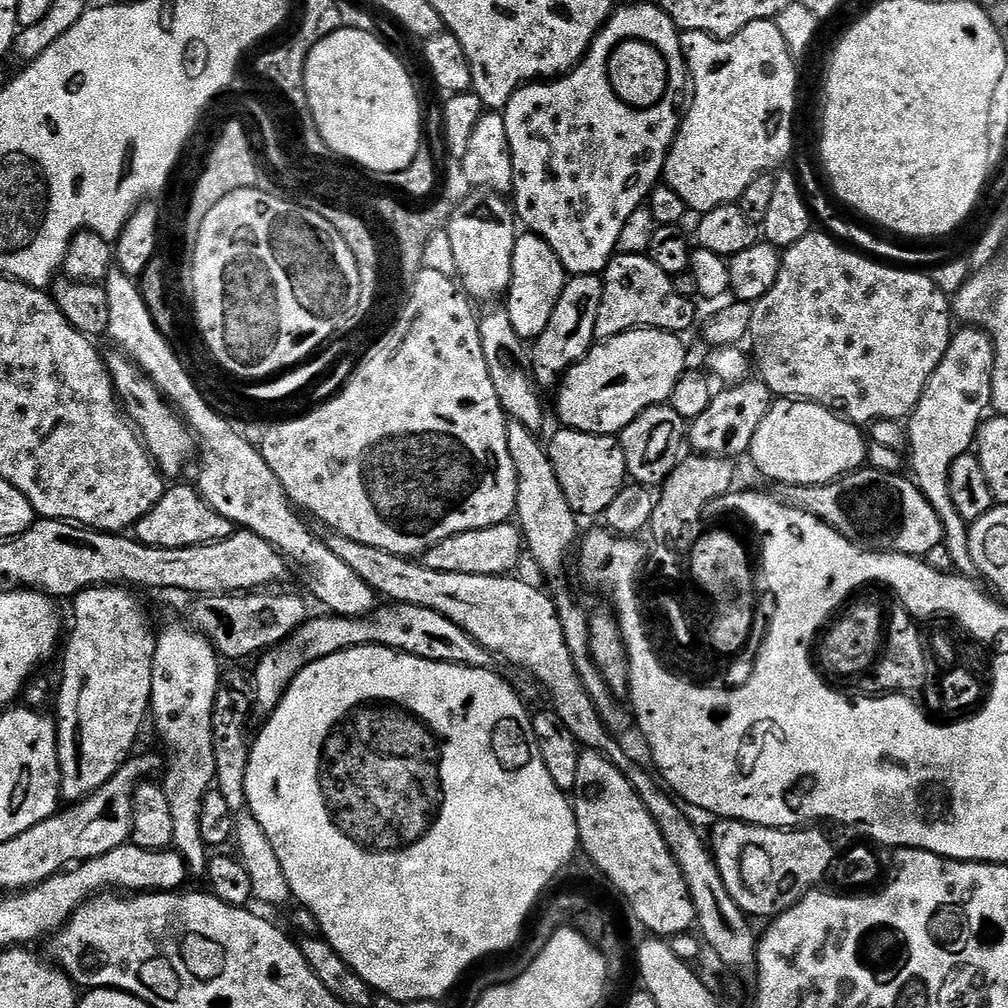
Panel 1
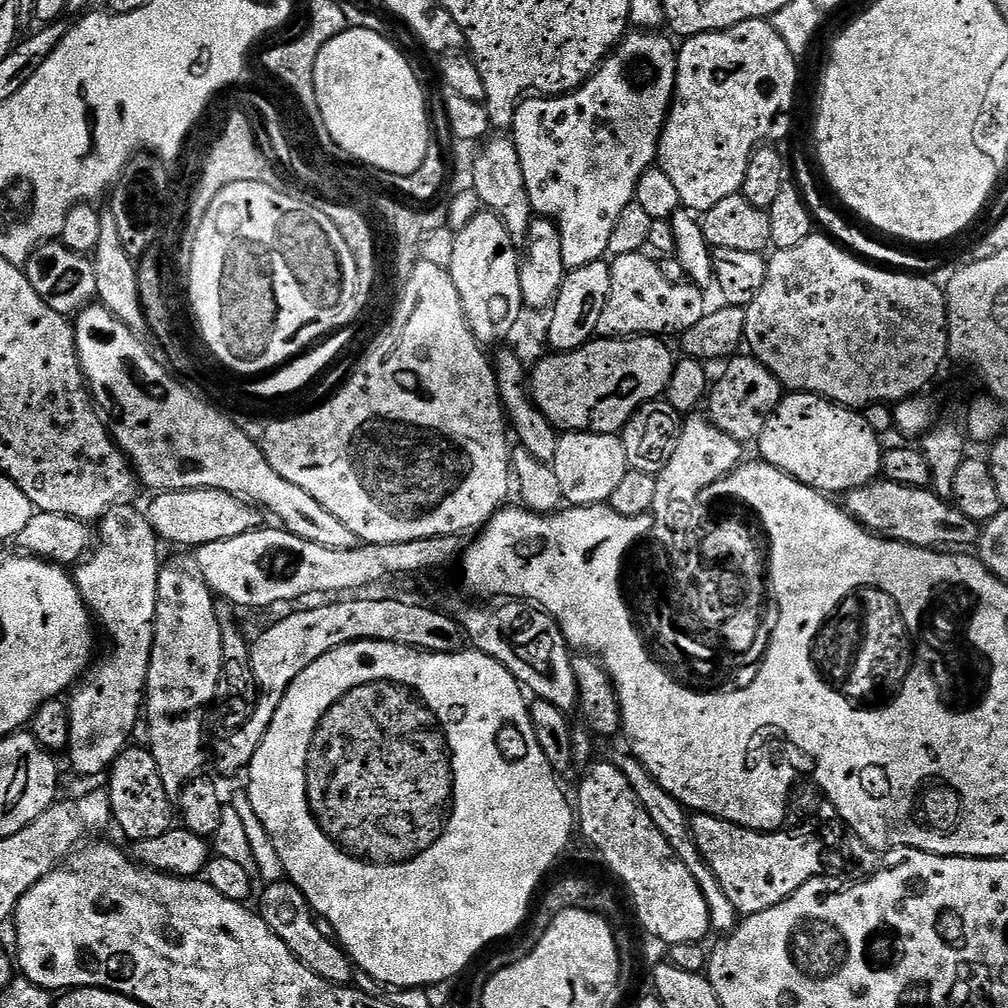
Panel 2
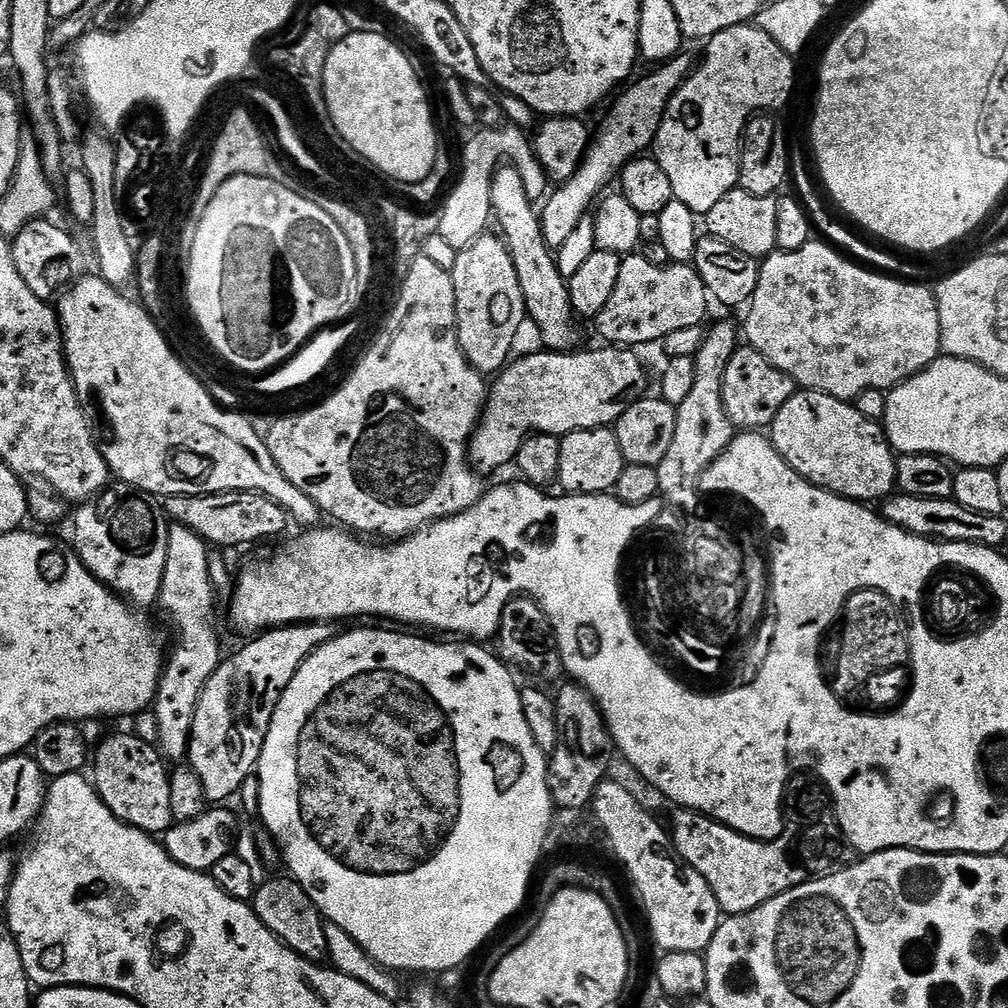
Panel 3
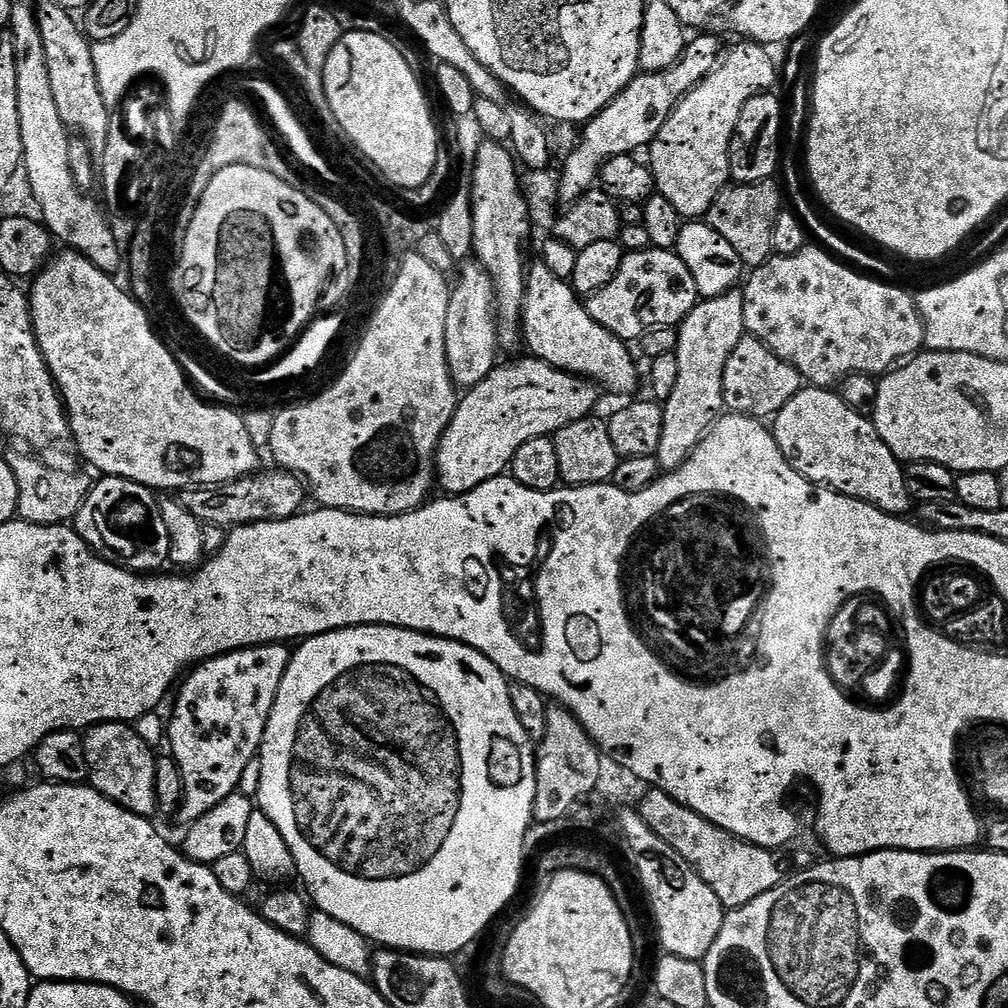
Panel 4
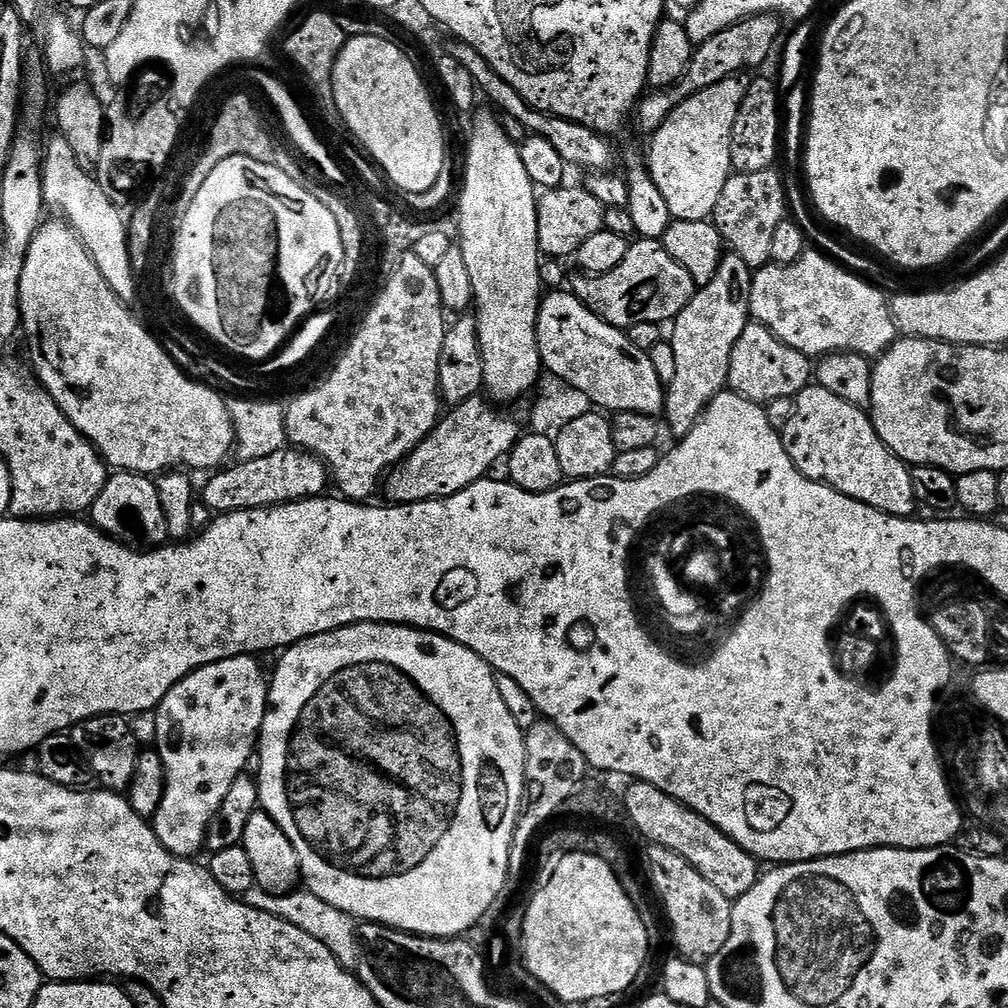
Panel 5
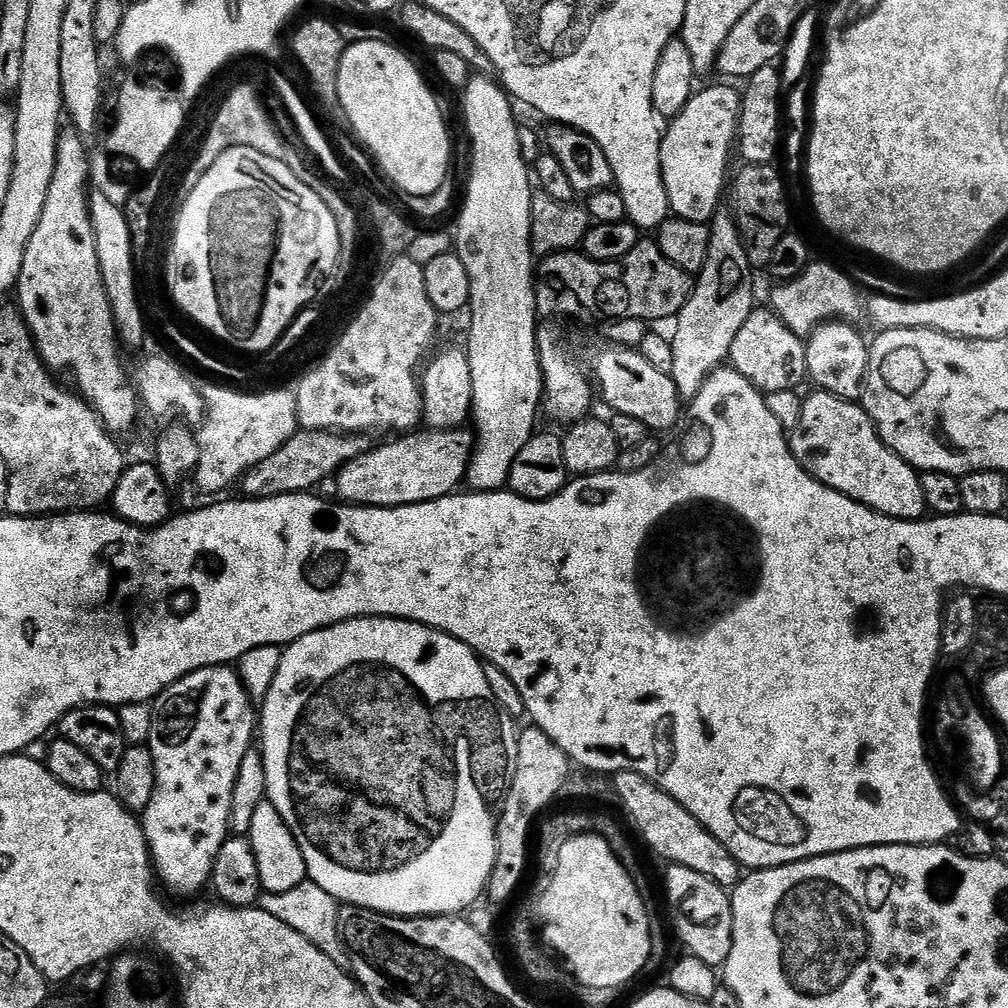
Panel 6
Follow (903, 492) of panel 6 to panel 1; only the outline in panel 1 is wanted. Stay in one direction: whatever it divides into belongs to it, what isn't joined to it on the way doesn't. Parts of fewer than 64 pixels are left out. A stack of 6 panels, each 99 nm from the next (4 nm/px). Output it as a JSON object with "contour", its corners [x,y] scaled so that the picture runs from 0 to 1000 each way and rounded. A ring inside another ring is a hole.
{"contour":[[[774,395],[748,431],[744,455],[760,475],[775,476],[778,482],[821,480],[858,463],[861,445],[858,430],[832,408],[804,397]]]}

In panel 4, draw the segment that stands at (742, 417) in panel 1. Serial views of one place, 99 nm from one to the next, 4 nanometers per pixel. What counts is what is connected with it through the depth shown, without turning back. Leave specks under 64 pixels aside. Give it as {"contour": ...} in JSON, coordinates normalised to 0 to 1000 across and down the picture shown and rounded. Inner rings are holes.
{"contour":[[[739,331],[728,343],[728,351],[720,355],[720,371],[716,371],[716,391],[718,404],[723,410],[732,413],[749,413],[751,415],[769,414],[770,410],[799,384],[800,378],[784,359],[772,355],[764,343],[751,335]]]}

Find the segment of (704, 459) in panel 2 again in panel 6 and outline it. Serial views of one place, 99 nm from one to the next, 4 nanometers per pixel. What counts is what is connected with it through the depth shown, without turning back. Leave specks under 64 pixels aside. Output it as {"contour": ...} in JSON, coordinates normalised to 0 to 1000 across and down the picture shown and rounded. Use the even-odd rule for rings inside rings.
{"contour":[[[711,209],[704,219],[698,263],[689,275],[683,299],[669,315],[671,326],[665,329],[669,347],[669,363],[665,372],[676,398],[686,399],[702,372],[722,357],[728,334],[736,325],[736,319],[744,315],[748,305],[746,273],[748,267],[742,260],[729,218],[721,209]]]}

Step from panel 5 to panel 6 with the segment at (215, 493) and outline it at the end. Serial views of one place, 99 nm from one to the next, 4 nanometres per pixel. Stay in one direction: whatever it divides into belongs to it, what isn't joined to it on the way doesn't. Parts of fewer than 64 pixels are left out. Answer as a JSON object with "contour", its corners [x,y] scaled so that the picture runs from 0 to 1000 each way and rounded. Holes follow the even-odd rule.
{"contour":[[[296,427],[268,454],[256,458],[240,474],[241,491],[251,496],[283,492],[293,488],[309,489],[321,475],[332,473],[337,463],[355,454],[367,443],[366,434],[361,431],[338,431],[336,429],[303,429]]]}

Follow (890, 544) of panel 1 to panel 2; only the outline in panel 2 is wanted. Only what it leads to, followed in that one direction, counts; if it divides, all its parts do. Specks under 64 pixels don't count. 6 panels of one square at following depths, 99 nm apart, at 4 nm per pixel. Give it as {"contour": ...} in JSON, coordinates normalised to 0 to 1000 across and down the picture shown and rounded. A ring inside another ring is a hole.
{"contour":[[[876,474],[840,489],[835,500],[841,511],[846,512],[862,528],[876,532],[878,536],[906,540],[909,544],[933,546],[938,542],[952,542],[948,540],[967,541],[974,527],[969,517],[958,514],[958,510],[948,505],[947,499],[929,491],[928,487],[891,482],[891,478]]]}

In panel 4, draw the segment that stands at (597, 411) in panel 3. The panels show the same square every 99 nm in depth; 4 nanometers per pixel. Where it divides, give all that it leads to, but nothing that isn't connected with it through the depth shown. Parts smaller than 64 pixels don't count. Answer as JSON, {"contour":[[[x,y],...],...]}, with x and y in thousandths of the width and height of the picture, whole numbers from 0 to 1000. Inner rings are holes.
{"contour":[[[523,355],[524,357],[512,357],[509,361],[497,360],[495,363],[488,366],[488,370],[482,375],[478,375],[478,379],[474,379],[474,383],[463,386],[455,394],[452,402],[452,410],[446,415],[446,419],[442,423],[442,427],[438,431],[436,440],[433,442],[431,449],[431,472],[437,480],[441,484],[441,489],[448,492],[458,492],[460,489],[470,486],[474,482],[478,482],[478,478],[486,478],[486,474],[491,472],[501,471],[507,465],[508,455],[510,450],[514,450],[514,446],[518,442],[522,442],[522,438],[526,438],[532,433],[547,434],[549,431],[556,428],[565,419],[573,419],[574,417],[584,416],[588,412],[587,409],[591,405],[591,389],[593,390],[592,382],[588,381],[585,377],[580,377],[576,374],[569,373],[565,369],[559,369],[550,363],[546,363],[540,357],[533,357],[531,355]]]}

